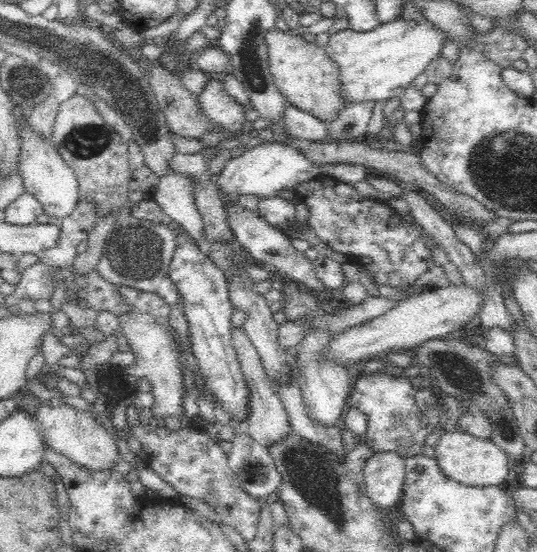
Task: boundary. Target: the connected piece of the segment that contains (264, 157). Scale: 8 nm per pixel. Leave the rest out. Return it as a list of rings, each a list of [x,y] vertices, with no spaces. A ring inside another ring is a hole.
[[[273,140],[251,147],[240,156],[232,158],[215,178],[215,183],[228,202],[236,202],[239,196],[255,196],[257,200],[265,200],[277,196],[281,190],[293,190],[297,184],[313,180],[320,174],[317,164],[311,164],[299,150]]]

